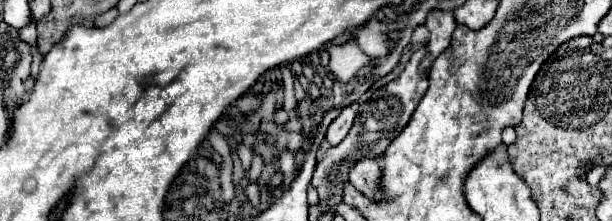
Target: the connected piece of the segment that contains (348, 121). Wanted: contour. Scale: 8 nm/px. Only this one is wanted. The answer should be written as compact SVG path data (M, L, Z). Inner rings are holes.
M347 106L347 108L343 108L341 114L331 122L331 126L329 126L329 130L327 130L327 140L329 140L331 146L337 146L337 144L347 136L347 132L349 132L351 126L353 126L355 116L357 116L357 114L355 114L353 106Z

